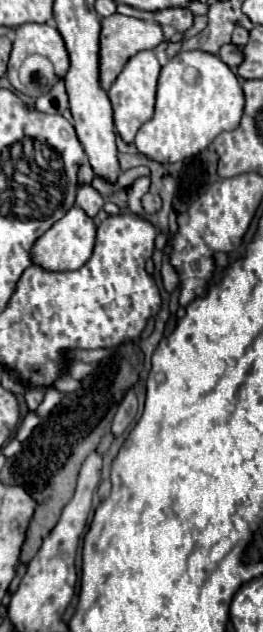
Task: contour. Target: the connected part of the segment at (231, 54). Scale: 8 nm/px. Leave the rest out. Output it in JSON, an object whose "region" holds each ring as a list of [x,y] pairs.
{"region":[[[227,43],[227,45],[223,45],[223,47],[219,49],[221,61],[227,63],[233,71],[235,71],[237,65],[241,63],[241,53],[243,53],[243,49],[241,49],[241,47],[235,47],[235,45],[231,45],[231,43]]]}

